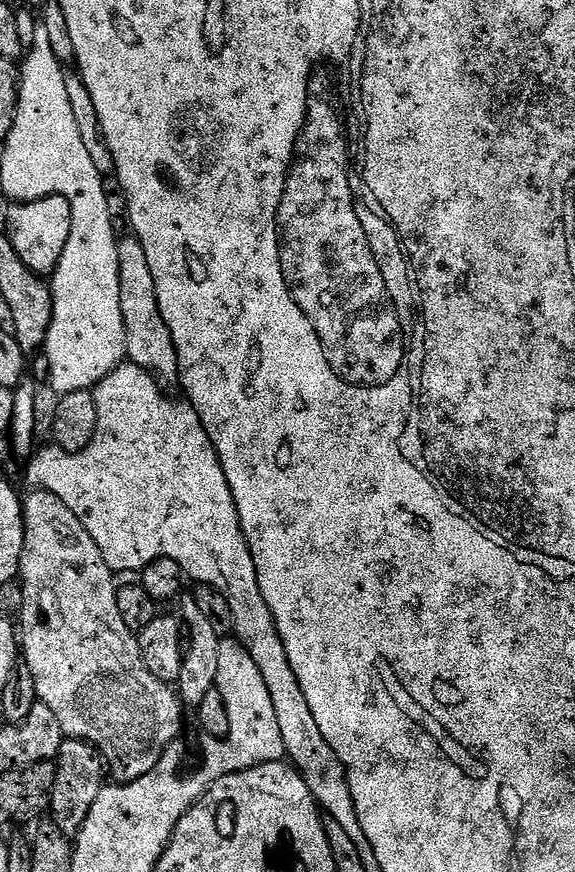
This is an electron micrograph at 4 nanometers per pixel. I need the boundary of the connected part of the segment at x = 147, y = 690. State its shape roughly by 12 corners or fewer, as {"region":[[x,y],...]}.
{"region":[[23,497],[23,663],[113,781],[158,766],[182,701],[142,662],[102,550]]}

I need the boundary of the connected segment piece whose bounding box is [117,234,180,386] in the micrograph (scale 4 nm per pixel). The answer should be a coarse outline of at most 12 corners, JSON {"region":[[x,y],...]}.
{"region":[[118,240],[126,356],[179,385],[178,354],[146,250]]}

